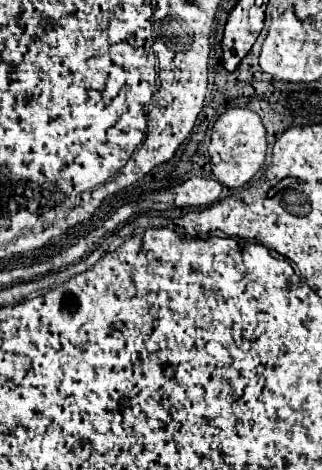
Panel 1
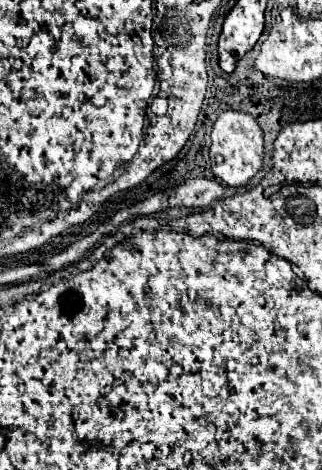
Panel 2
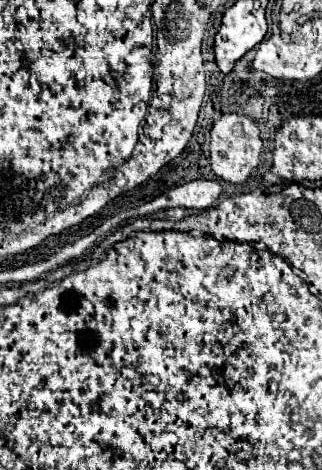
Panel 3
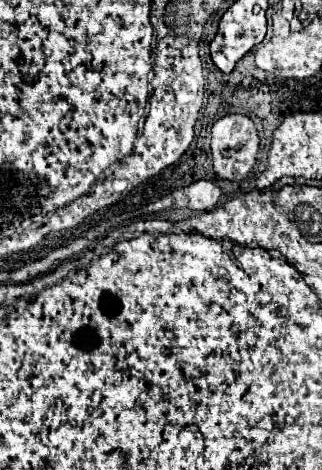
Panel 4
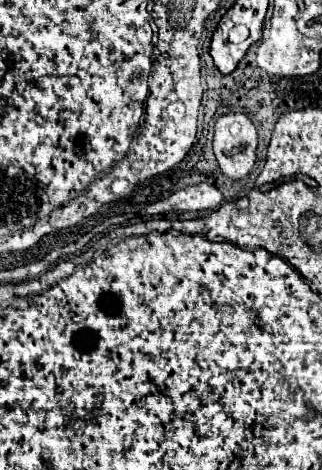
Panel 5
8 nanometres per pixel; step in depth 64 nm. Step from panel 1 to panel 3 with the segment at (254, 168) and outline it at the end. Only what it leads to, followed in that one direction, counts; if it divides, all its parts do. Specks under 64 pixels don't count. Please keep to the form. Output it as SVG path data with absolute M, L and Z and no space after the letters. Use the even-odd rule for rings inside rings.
M224 114L214 126L212 126L212 142L210 142L210 158L212 158L212 170L218 178L232 182L232 184L242 184L250 176L250 172L262 162L264 152L264 142L262 149L262 136L260 128L256 126L254 120L250 120L244 114Z

